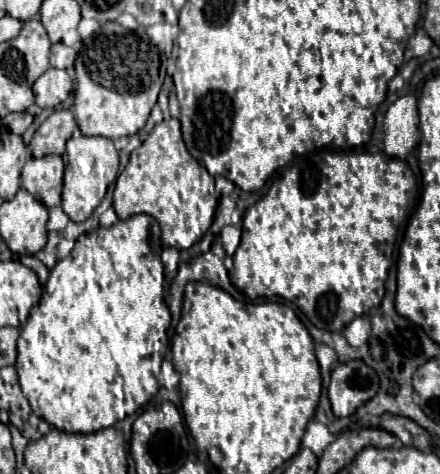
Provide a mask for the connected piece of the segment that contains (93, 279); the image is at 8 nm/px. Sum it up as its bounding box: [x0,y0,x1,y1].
[17,215,171,433]

